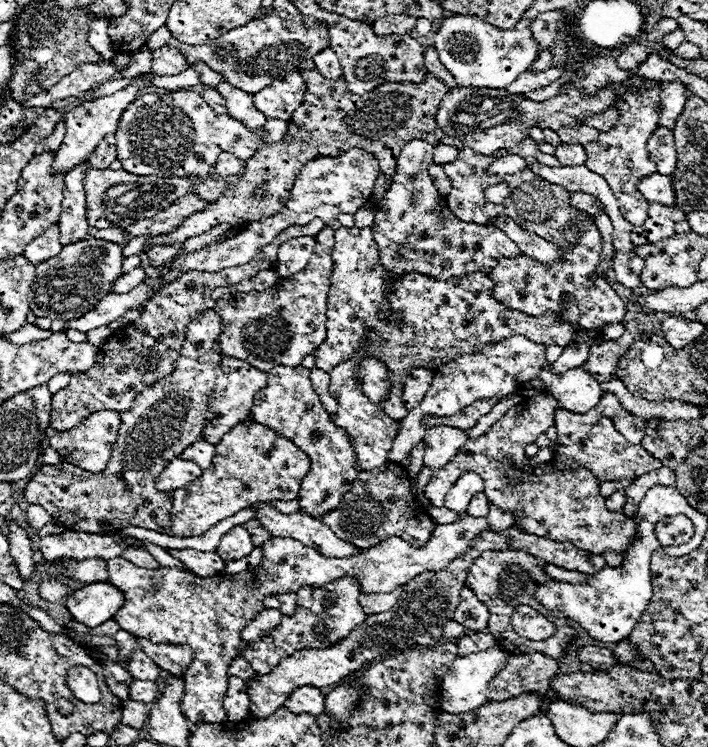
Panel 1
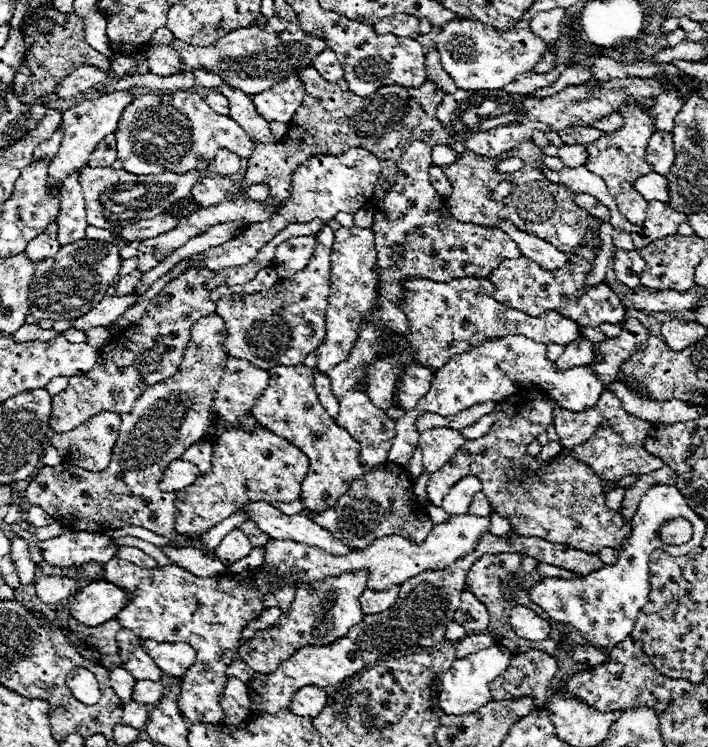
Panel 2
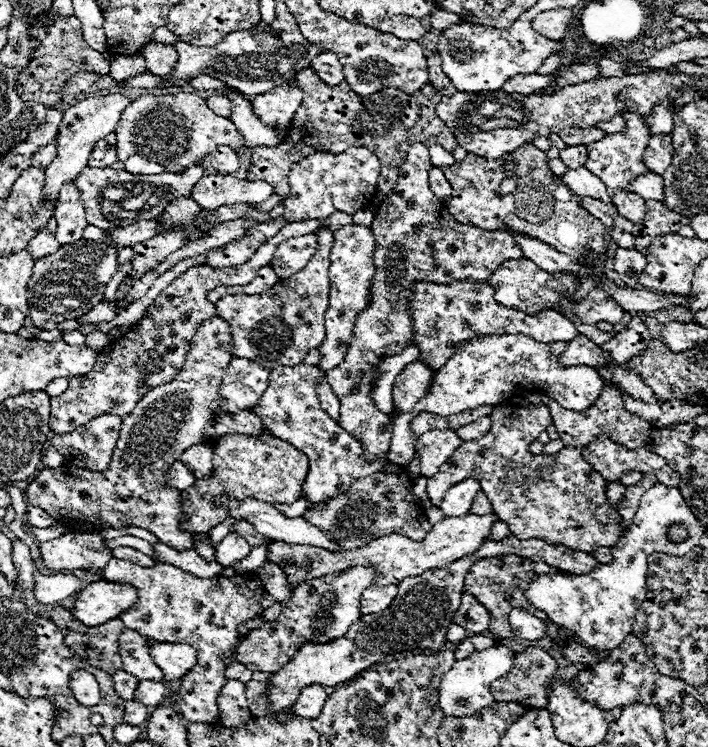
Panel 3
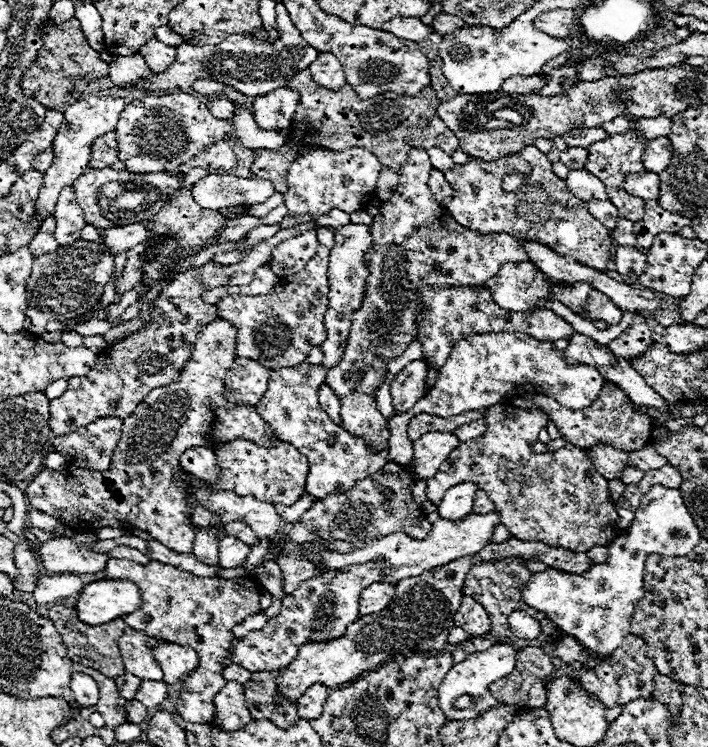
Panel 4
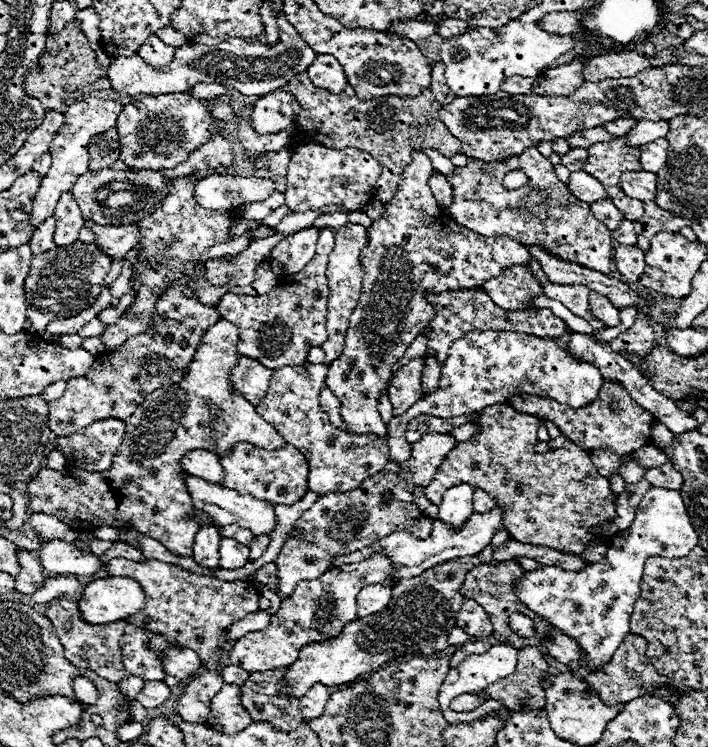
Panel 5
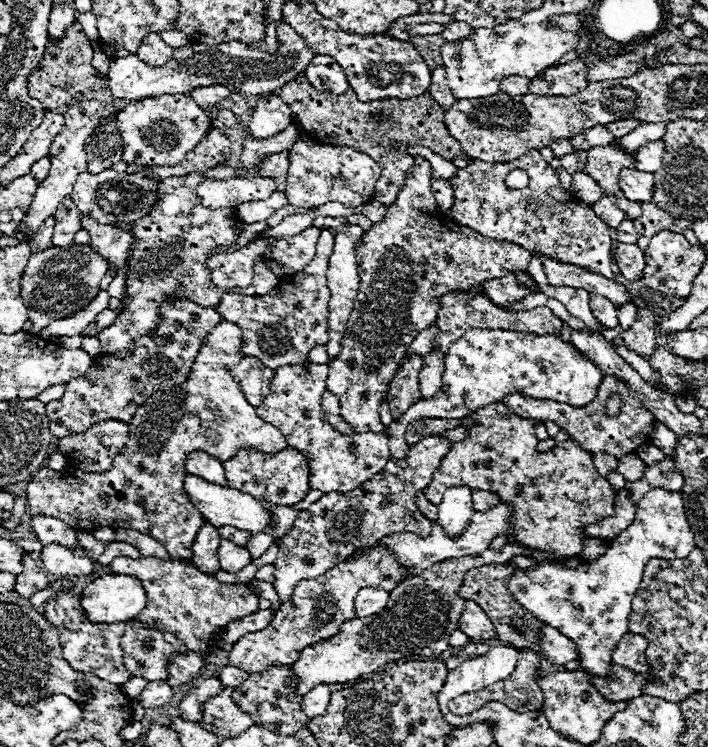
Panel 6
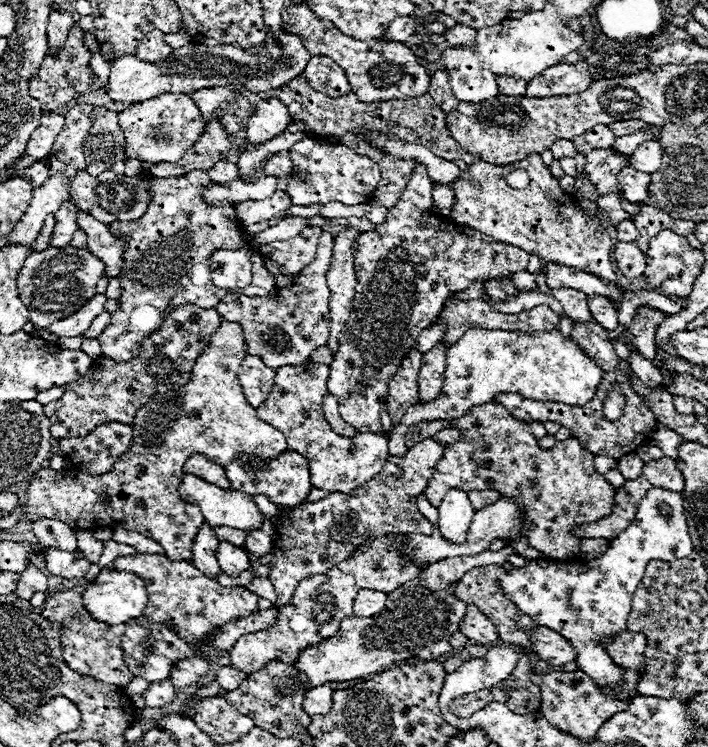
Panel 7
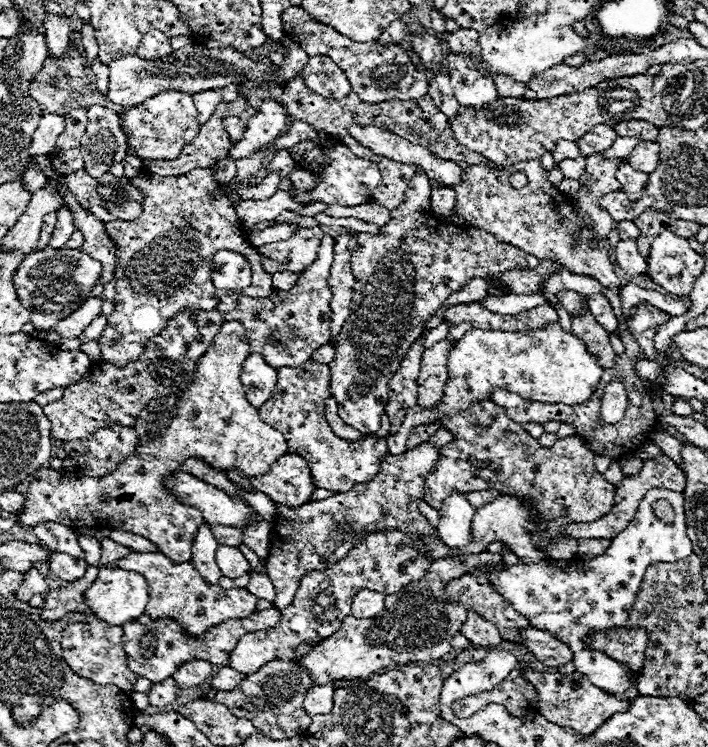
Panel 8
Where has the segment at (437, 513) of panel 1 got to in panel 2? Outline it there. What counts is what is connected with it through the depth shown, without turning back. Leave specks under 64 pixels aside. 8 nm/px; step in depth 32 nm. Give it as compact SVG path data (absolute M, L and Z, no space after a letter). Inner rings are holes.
M430 505L426 509L426 514L428 514L430 521L434 525L446 522L451 518L451 515L445 512L441 507L435 507L433 505Z

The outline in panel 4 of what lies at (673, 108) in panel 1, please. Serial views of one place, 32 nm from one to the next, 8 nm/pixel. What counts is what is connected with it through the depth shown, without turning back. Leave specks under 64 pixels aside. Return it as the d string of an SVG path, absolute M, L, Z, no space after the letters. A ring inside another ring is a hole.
M660 114L658 118L642 118L640 128L644 130L644 136L652 140L658 136L666 136L672 130L672 120L666 114Z

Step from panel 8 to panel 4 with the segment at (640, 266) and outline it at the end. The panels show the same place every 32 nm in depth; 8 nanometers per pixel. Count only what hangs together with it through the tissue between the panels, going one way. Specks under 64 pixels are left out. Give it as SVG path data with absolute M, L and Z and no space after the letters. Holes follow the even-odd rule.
M618 246L614 252L614 266L626 284L636 284L646 268L646 256L638 248Z

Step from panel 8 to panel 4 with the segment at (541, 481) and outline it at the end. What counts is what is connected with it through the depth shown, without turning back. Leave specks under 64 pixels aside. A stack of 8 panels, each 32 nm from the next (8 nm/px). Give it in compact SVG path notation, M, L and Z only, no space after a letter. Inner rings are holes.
M494 404L484 418L488 430L480 438L462 442L434 474L434 480L428 480L426 496L434 506L454 484L476 482L494 500L500 522L518 540L538 540L572 552L588 552L594 546L610 546L620 536L616 528L618 512L608 496L608 480L594 470L580 448L566 444L556 452L532 452L538 432L550 422L544 410L516 410L512 404Z

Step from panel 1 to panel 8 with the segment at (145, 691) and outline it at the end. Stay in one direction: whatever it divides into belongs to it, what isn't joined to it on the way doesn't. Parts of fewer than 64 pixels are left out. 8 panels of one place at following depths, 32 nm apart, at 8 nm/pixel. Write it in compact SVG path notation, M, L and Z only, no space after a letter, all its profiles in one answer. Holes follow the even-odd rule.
M166 678L164 682L152 684L152 688L150 688L150 692L146 692L146 696L150 700L150 706L166 706L176 700L178 688L172 678Z

